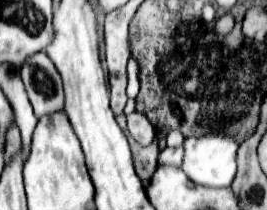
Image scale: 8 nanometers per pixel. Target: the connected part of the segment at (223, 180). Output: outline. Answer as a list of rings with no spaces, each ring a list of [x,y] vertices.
[[[201,135],[185,139],[183,171],[197,185],[229,187],[237,173],[239,143],[227,135]]]

